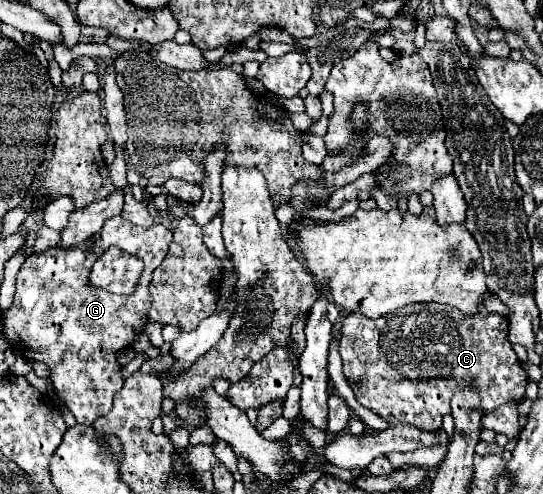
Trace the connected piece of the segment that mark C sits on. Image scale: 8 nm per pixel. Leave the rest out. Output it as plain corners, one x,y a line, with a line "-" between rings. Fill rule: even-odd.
433,302
409,304
403,310
377,320
369,320
359,312
347,314
341,326
339,354
343,358
343,374
355,390
359,404
373,410
389,424
413,424
431,432
433,428
441,428
441,418
451,412
451,396
465,384
479,388
481,408
485,408
485,414
493,412
507,400
519,402
525,396
527,374
521,370
521,362
507,340
509,322
505,316
495,316
484,305
482,307
483,310
473,316
465,316
457,308

